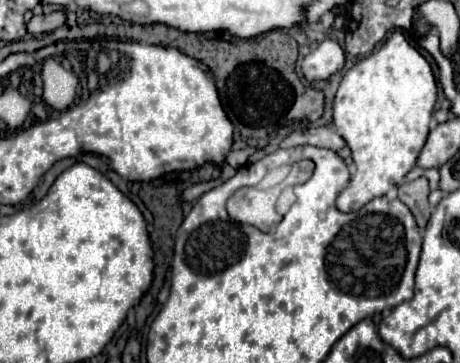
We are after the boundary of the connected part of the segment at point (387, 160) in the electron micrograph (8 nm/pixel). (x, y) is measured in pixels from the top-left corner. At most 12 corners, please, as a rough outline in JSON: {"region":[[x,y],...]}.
{"region":[[400,30],[346,72],[356,212],[416,166],[438,86]]}

